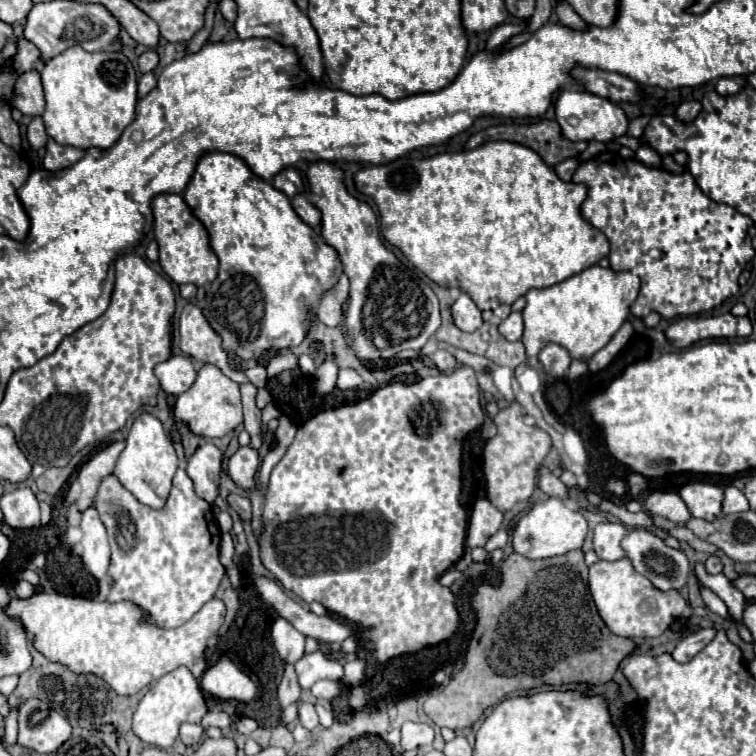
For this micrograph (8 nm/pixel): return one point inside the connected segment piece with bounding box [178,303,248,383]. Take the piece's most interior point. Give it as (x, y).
(197, 339)

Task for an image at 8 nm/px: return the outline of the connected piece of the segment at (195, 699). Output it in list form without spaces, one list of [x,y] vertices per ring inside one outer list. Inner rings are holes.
[[[178,667],[176,671],[164,675],[158,679],[146,695],[140,699],[136,711],[134,711],[134,721],[132,721],[132,731],[148,745],[156,747],[170,747],[176,737],[178,737],[178,727],[180,723],[200,723],[200,719],[206,715],[206,703],[200,691],[200,685],[196,677],[186,669]]]

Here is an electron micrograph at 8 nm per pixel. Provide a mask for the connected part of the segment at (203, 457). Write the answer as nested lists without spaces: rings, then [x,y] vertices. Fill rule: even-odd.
[[[204,443],[196,449],[196,453],[188,459],[188,477],[194,483],[194,491],[212,503],[218,497],[218,479],[222,469],[222,451],[212,445]]]

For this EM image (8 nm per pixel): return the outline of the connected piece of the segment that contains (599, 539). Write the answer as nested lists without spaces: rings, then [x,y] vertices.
[[[598,523],[594,527],[594,551],[598,559],[618,561],[624,557],[624,549],[620,547],[620,539],[626,535],[626,527],[622,523]]]

